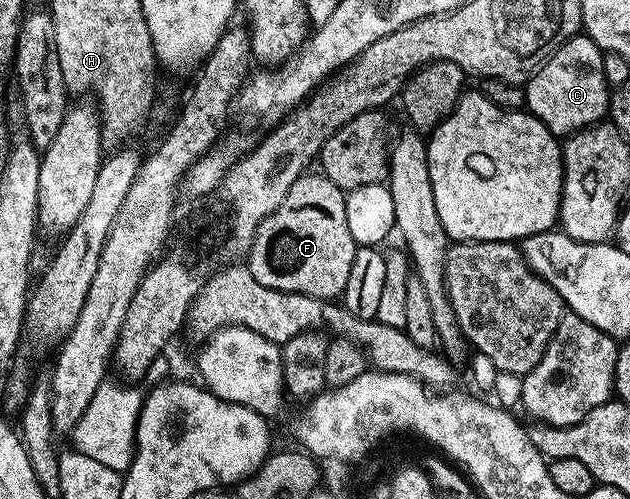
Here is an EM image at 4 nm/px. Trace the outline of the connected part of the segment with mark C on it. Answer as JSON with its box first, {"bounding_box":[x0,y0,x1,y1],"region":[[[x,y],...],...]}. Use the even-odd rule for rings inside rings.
{"bounding_box":[529,36,608,131],"region":[[[578,36],[567,40],[557,50],[559,53],[550,62],[547,60],[533,74],[532,80],[529,82],[529,85],[531,84],[530,97],[534,100],[535,111],[544,120],[550,121],[550,125],[554,129],[577,131],[601,122],[605,118],[602,116],[605,113],[607,116],[608,113],[608,93],[606,97],[608,82],[603,73],[604,53],[589,37]]]}

